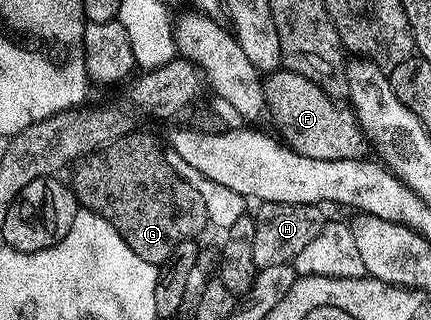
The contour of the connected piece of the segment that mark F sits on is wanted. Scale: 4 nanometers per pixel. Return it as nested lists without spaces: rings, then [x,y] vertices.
[[[278,68],[264,79],[264,83],[268,115],[272,115],[281,128],[289,150],[311,160],[355,160],[370,153],[370,139],[356,113],[348,105],[338,104],[329,98],[327,92],[311,84],[307,76]]]

